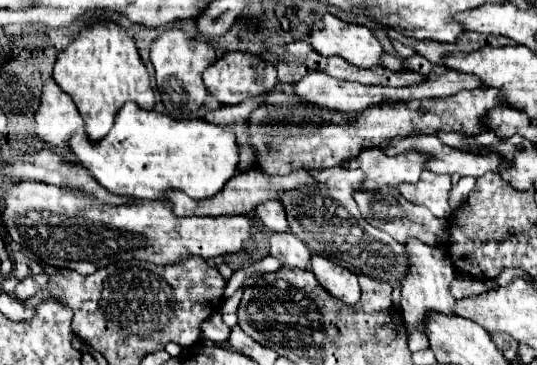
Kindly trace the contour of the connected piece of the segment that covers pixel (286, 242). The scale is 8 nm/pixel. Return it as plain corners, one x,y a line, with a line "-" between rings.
293,232
273,234
269,254
289,268
309,268
311,264
309,248

